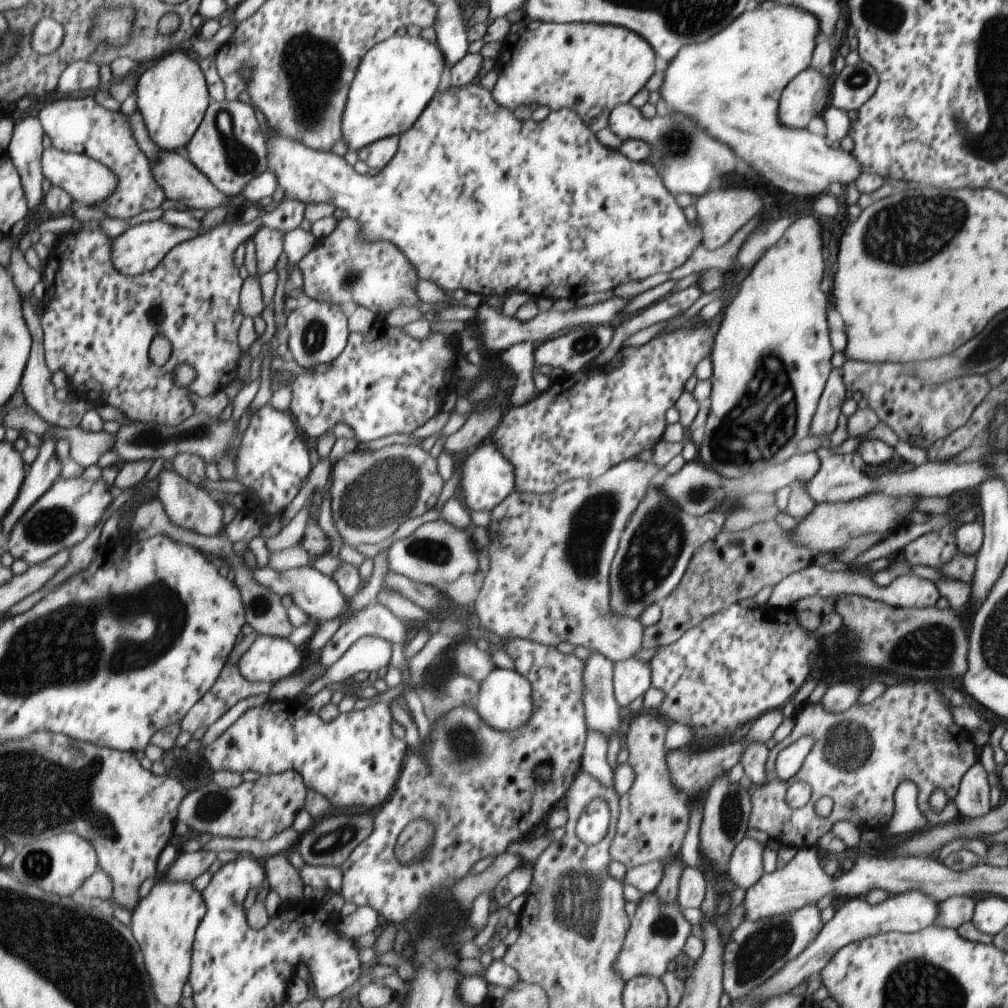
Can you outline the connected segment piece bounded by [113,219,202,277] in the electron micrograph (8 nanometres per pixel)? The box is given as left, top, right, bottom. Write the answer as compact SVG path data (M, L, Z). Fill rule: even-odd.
M164 220L141 223L131 227L127 232L120 235L113 244L113 264L123 274L138 277L148 272L156 271L169 255L180 244L197 238L202 230L190 230L190 228L175 228Z

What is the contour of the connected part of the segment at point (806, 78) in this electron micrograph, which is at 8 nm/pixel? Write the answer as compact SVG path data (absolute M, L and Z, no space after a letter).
M808 68L787 85L779 99L779 124L788 129L806 129L812 116L821 114L826 106L830 82L814 68Z

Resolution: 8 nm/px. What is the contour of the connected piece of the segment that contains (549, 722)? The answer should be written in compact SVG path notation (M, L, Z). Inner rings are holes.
M510 639L508 642L507 654L513 659L515 668L518 673L524 672L524 677L528 681L532 680L532 684L536 684L536 700L540 700L540 712L536 712L536 720L531 722L524 728L518 731L496 731L492 729L482 718L479 716L476 710L467 707L454 708L450 712L440 716L432 726L434 726L434 732L432 732L432 744L426 746L426 756L422 758L422 764L426 764L430 770L416 770L416 756L408 756L408 772L404 770L404 780L400 780L400 792L396 792L396 796L392 796L392 804L388 802L388 808L380 808L380 812L375 814L375 831L368 836L363 843L359 845L354 851L354 854L350 857L350 862L343 868L345 873L345 884L342 895L346 900L346 903L353 903L358 907L371 907L385 922L393 923L406 923L410 918L414 918L422 904L428 900L430 894L438 894L440 890L446 890L446 886L452 882L452 880L458 880L462 878L470 868L472 864L476 864L480 858L486 856L497 857L498 854L508 852L507 846L511 843L516 843L520 846L520 842L526 842L527 836L533 831L536 825L538 825L554 808L554 804L566 794L566 790L570 787L570 784L575 783L574 778L578 778L578 772L580 772L580 754L582 754L582 748L584 748L584 740L586 740L586 724L584 721L584 708L582 702L580 702L580 695L583 692L583 669L584 662L578 660L573 654L562 654L558 652L556 647L549 645L542 645L535 641L527 639ZM545 765L549 767L550 777L547 781L540 781L535 775L536 770ZM418 818L424 818L424 820L430 820L434 826L436 826L436 838L434 838L434 844L432 844L432 852L426 852L422 856L420 862L412 864L412 868L402 868L402 863L396 857L395 847L400 837L400 834L406 828L406 824L410 824L412 820L418 820Z

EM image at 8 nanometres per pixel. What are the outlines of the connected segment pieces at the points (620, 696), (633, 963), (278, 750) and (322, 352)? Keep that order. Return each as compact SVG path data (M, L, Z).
M632 657L616 664L614 671L615 700L623 708L629 706L639 696L651 688L651 667L649 662L641 662Z
M656 893L643 896L635 906L631 931L627 933L624 950L615 964L615 969L621 974L625 982L634 976L649 975L660 977L666 972L668 962L677 958L684 948L686 938L690 936L690 922L682 914L682 906L676 902L663 903Z
M272 699L262 705L257 705L245 716L241 716L219 740L214 742L212 747L206 748L205 756L215 773L218 771L235 771L244 774L244 772L251 770L260 773L262 776L273 773L297 771L303 774L306 785L310 789L316 788L316 791L320 792L323 796L326 796L338 811L348 812L354 808L372 811L372 808L376 808L376 806L380 806L382 802L386 802L386 800L390 798L390 794L394 792L394 786L396 786L398 776L400 776L400 770L402 770L404 756L406 756L406 742L400 740L400 738L396 738L396 736L392 734L390 724L392 724L392 714L390 714L390 708L388 708L388 704L385 702L370 704L370 706L364 708L364 710L351 710L346 714L341 714L336 721L329 722L323 720L320 714L311 711L311 708L307 706L307 703L300 702L298 699Z
M313 300L307 306L289 313L287 322L290 331L290 358L296 360L298 365L312 370L310 366L318 364L331 364L343 356L350 343L349 314L344 312L340 304L330 301Z

